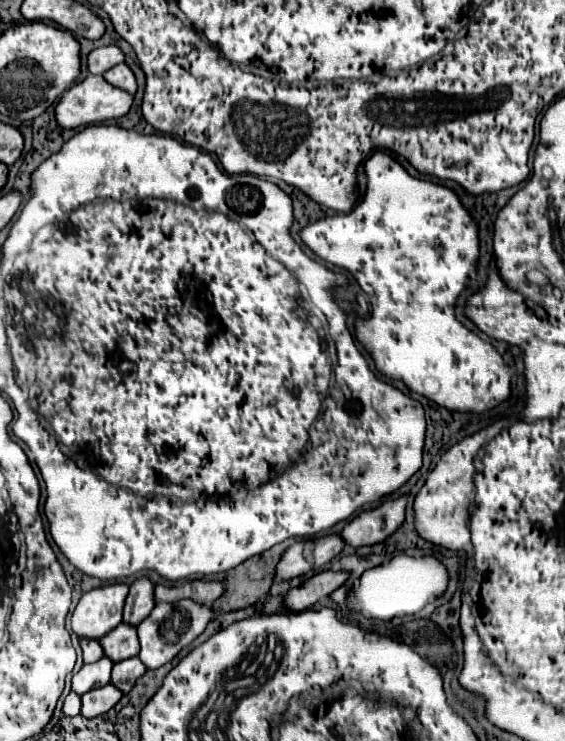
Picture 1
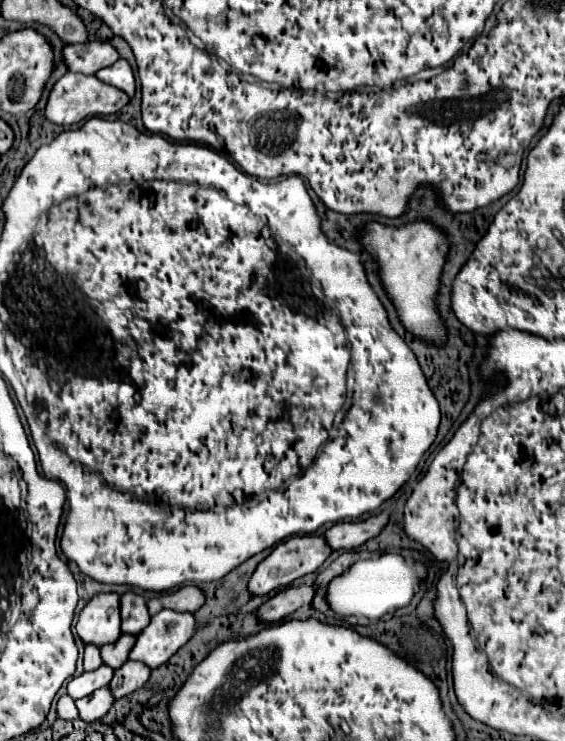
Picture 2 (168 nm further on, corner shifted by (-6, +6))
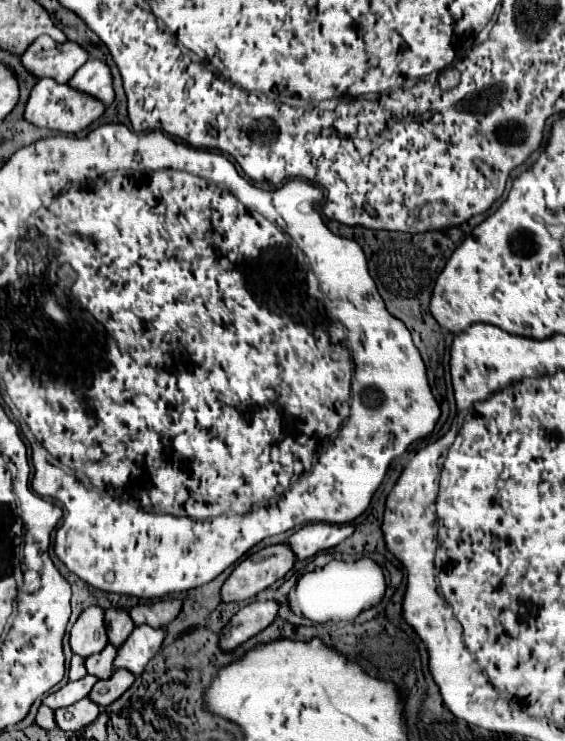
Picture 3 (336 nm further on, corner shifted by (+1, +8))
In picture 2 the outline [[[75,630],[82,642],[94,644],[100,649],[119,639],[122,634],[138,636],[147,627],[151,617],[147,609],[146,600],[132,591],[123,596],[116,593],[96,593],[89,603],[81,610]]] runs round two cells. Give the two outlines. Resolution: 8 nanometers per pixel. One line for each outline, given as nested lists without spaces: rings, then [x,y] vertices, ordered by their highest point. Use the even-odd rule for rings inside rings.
[[[132,591],[120,596],[120,617],[122,634],[133,636],[138,636],[151,620],[146,600]]]
[[[96,593],[80,613],[75,630],[86,645],[94,644],[101,649],[121,636],[120,596],[116,593]]]

